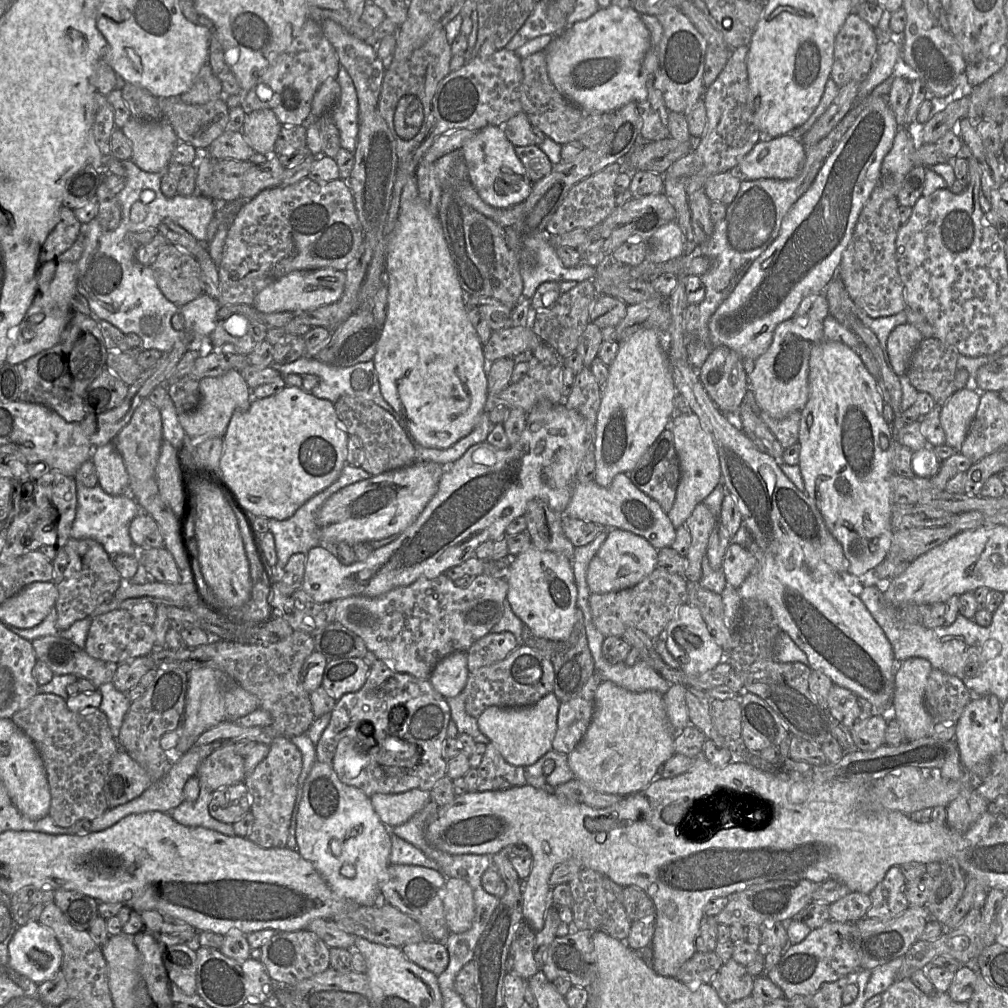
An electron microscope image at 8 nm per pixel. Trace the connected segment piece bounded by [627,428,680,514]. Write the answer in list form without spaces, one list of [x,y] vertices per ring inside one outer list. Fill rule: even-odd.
[[[670,428],[659,435],[627,475],[633,485],[658,502],[665,513],[670,512],[680,480],[679,460]]]

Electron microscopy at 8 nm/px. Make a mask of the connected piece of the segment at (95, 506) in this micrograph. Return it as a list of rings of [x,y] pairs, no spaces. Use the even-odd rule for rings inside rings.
[[[76,481],[76,489],[77,512],[71,528],[70,537],[74,539],[90,538],[99,542],[109,555],[121,554],[135,556],[137,554],[138,559],[138,549],[140,547],[135,545],[129,533],[131,521],[143,512],[136,500],[129,493],[118,496],[109,495],[99,484],[94,487],[86,487],[80,481]]]

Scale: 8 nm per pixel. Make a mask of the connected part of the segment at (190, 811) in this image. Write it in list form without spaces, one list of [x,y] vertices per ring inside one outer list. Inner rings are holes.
[[[200,786],[199,796],[194,802],[183,801],[179,806],[168,812],[170,816],[177,822],[186,825],[187,827],[193,827],[196,824],[206,825],[208,827],[214,827],[214,831],[217,828],[223,827],[226,829],[232,828],[232,824],[226,824],[215,820],[209,813],[208,806],[211,800],[212,793],[206,787]]]

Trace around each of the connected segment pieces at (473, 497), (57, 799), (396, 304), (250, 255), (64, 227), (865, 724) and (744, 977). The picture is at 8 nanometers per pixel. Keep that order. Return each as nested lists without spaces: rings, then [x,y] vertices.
[[[540,400],[527,412],[526,425],[519,440],[504,450],[487,441],[475,444],[454,463],[447,466],[437,490],[422,513],[402,531],[394,541],[373,550],[363,561],[343,565],[327,548],[317,545],[306,554],[301,589],[318,602],[331,602],[350,596],[378,597],[391,589],[407,586],[421,577],[436,578],[451,567],[474,557],[475,550],[485,541],[495,541],[505,535],[512,520],[523,516],[527,503],[539,499],[555,512],[563,515],[576,484],[578,466],[586,453],[593,449],[595,427],[591,432],[585,419],[564,403],[553,404]]]
[[[41,693],[11,720],[31,738],[42,757],[51,796],[49,816],[57,826],[69,828],[81,819],[92,821],[109,809],[104,783],[110,762],[120,747],[99,708],[72,712],[63,698]]]
[[[419,196],[406,201],[387,245],[385,283],[388,286],[388,313],[373,357],[380,392],[384,400],[405,420],[421,446],[447,449],[468,435],[487,399],[487,366],[483,345],[471,324],[464,291],[458,281],[438,215],[430,212]]]
[[[306,177],[286,187],[271,187],[246,200],[235,215],[218,265],[220,306],[253,304],[256,295],[277,279],[298,270],[333,268],[345,271],[364,240],[353,193],[344,179],[316,182]]]
[[[62,206],[59,216],[59,222],[41,247],[39,254],[41,263],[58,258],[73,245],[80,235],[82,223],[76,218],[74,210]]]
[[[875,715],[854,724],[848,731],[859,750],[873,751],[885,744],[887,726],[883,716]]]
[[[731,958],[722,964],[710,984],[727,1005],[751,996],[754,979],[745,966]]]

